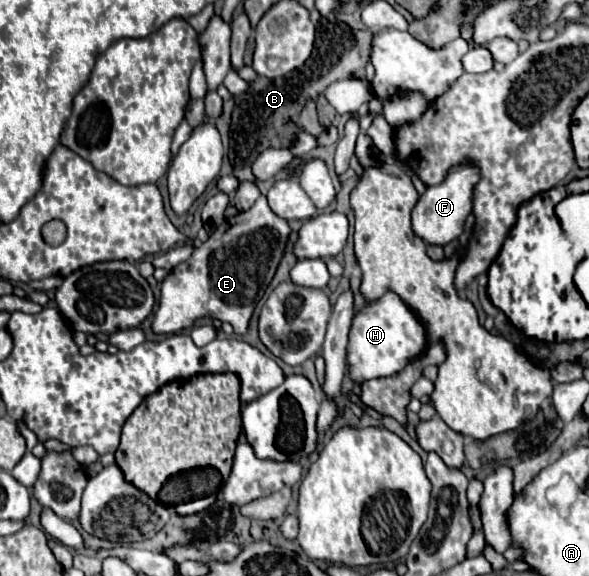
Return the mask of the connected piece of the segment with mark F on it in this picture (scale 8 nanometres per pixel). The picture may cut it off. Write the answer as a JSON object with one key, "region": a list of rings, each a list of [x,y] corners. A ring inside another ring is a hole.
{"region":[[[463,163],[449,171],[447,179],[439,185],[427,185],[425,193],[419,197],[417,205],[413,207],[413,231],[429,245],[441,245],[455,241],[463,233],[463,225],[467,215],[471,213],[471,197],[473,185],[479,181],[477,167]]]}

